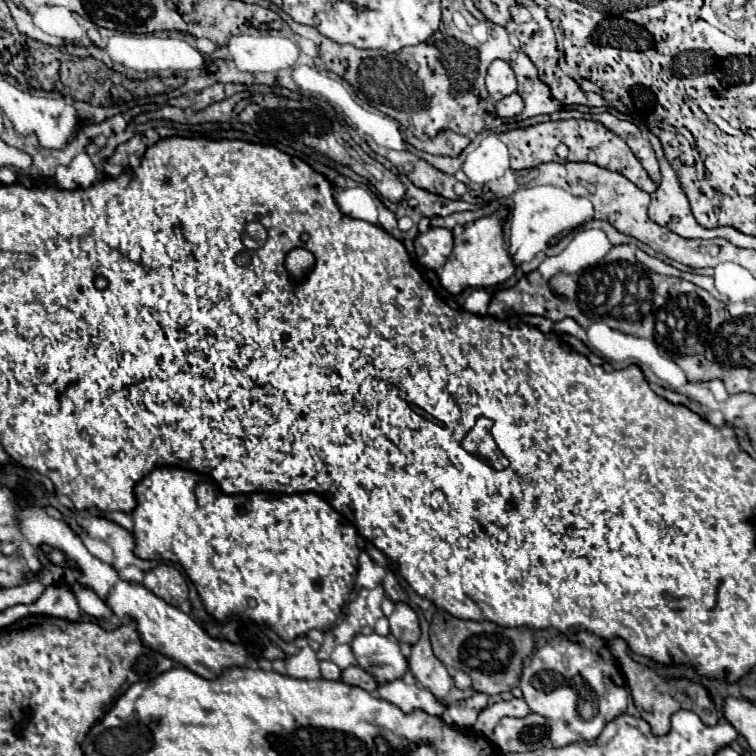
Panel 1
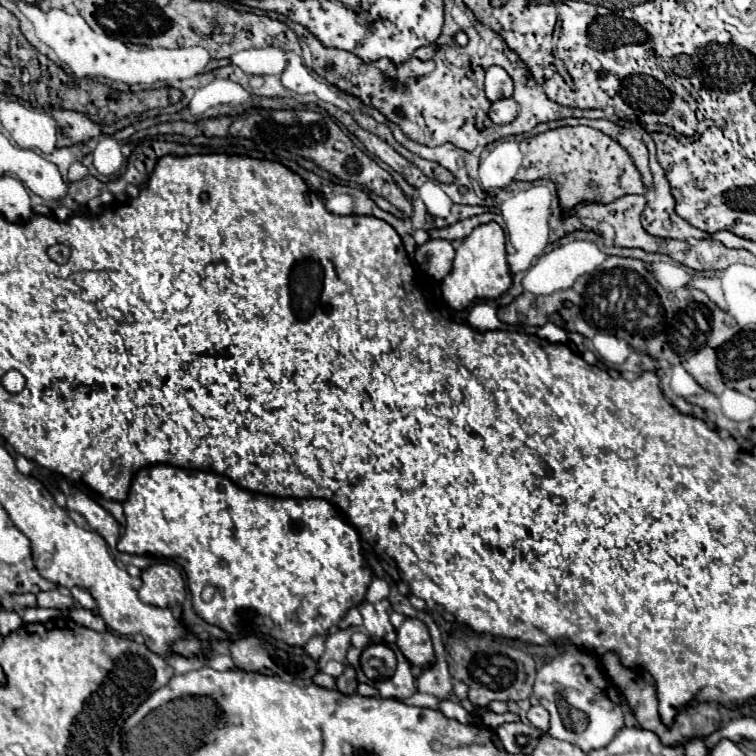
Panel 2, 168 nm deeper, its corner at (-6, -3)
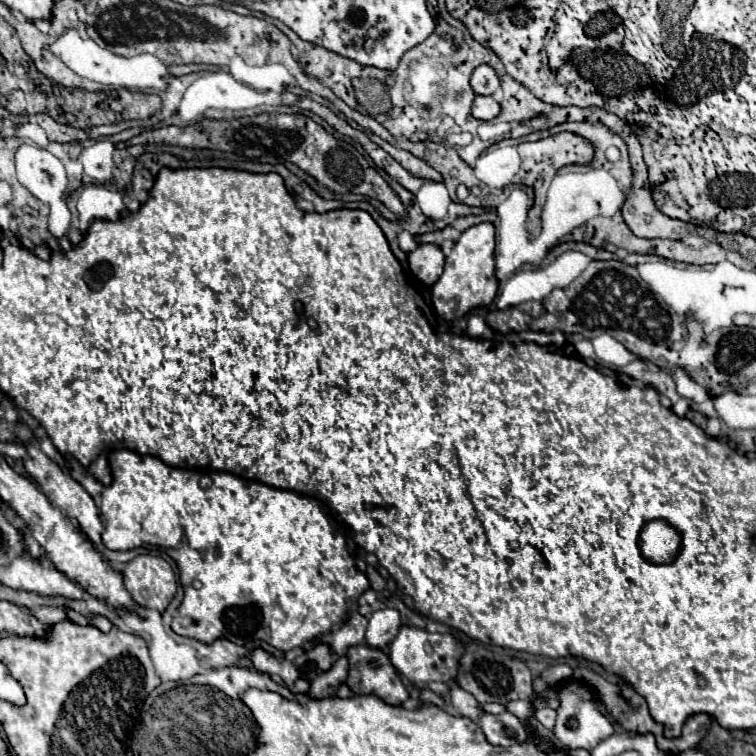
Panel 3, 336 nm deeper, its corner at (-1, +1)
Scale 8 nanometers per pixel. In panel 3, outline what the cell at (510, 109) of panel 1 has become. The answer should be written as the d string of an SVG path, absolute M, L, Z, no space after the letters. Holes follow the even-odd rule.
M475 96L471 114L473 114L477 120L489 122L489 120L493 120L493 118L499 114L499 110L501 110L501 106L495 102L493 96Z

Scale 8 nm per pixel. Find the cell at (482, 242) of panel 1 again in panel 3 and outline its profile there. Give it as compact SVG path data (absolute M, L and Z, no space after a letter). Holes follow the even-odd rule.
M483 222L477 226L467 228L457 244L453 246L451 254L445 260L445 272L441 274L439 282L431 288L431 302L435 312L445 320L455 320L469 314L475 308L489 306L497 294L497 278L495 278L495 226L491 222Z

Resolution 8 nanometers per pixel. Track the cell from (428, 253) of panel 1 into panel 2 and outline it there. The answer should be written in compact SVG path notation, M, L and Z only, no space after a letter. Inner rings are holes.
M428 240L426 244L416 248L414 260L426 274L442 280L452 268L454 246L450 240Z

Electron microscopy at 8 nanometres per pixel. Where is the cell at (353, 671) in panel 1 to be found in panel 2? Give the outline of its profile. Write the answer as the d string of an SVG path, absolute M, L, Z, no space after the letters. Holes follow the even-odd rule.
M348 664L344 674L336 678L336 684L338 684L338 690L344 692L344 694L354 694L358 690L358 678L356 678L356 670Z

